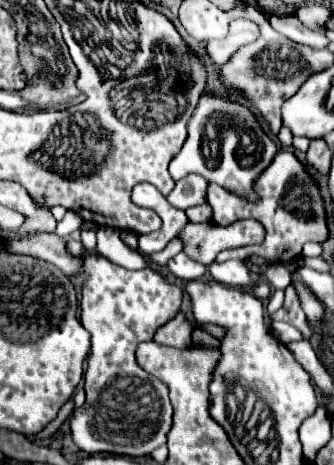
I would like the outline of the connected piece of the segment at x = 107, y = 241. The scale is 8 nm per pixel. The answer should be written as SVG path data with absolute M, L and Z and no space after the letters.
M99 227L96 232L98 253L128 270L140 270L150 267L141 254L130 250L122 243L120 233L120 229Z

